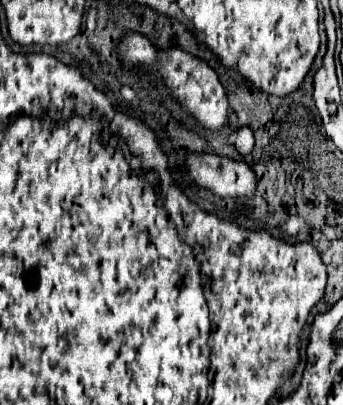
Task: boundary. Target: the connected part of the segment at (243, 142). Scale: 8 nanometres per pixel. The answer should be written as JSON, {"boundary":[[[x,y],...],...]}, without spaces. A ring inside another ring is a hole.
{"boundary":[[[242,126],[242,128],[236,130],[236,134],[234,134],[234,146],[236,146],[238,152],[252,150],[252,146],[254,146],[254,134],[252,134],[252,130],[248,126]]]}

